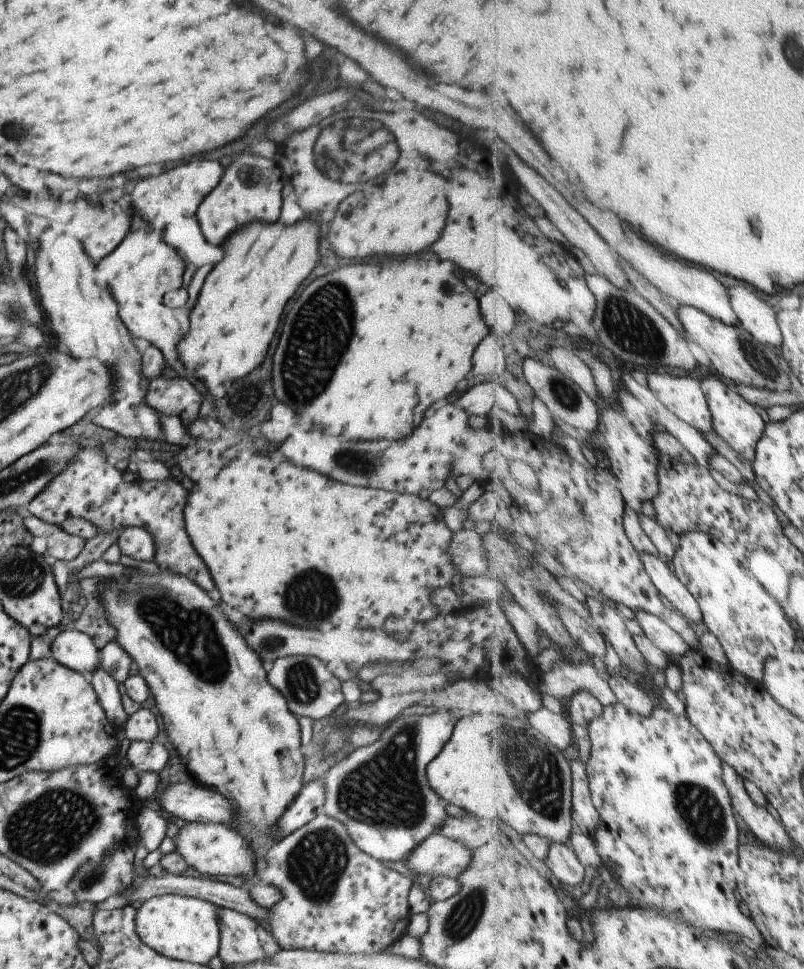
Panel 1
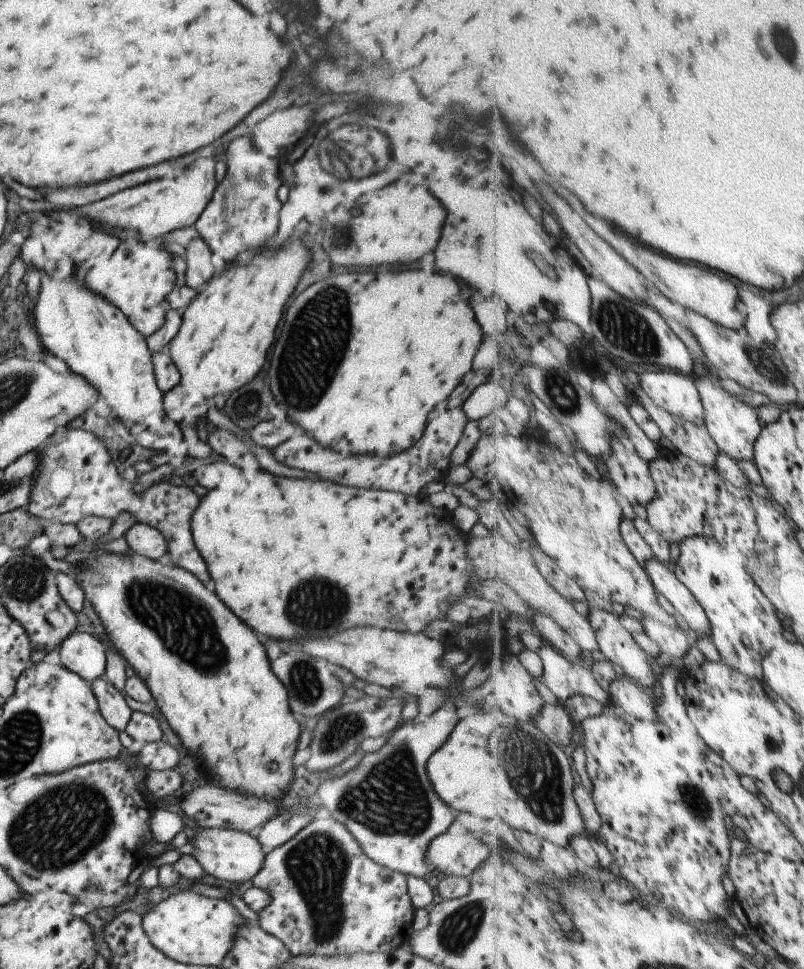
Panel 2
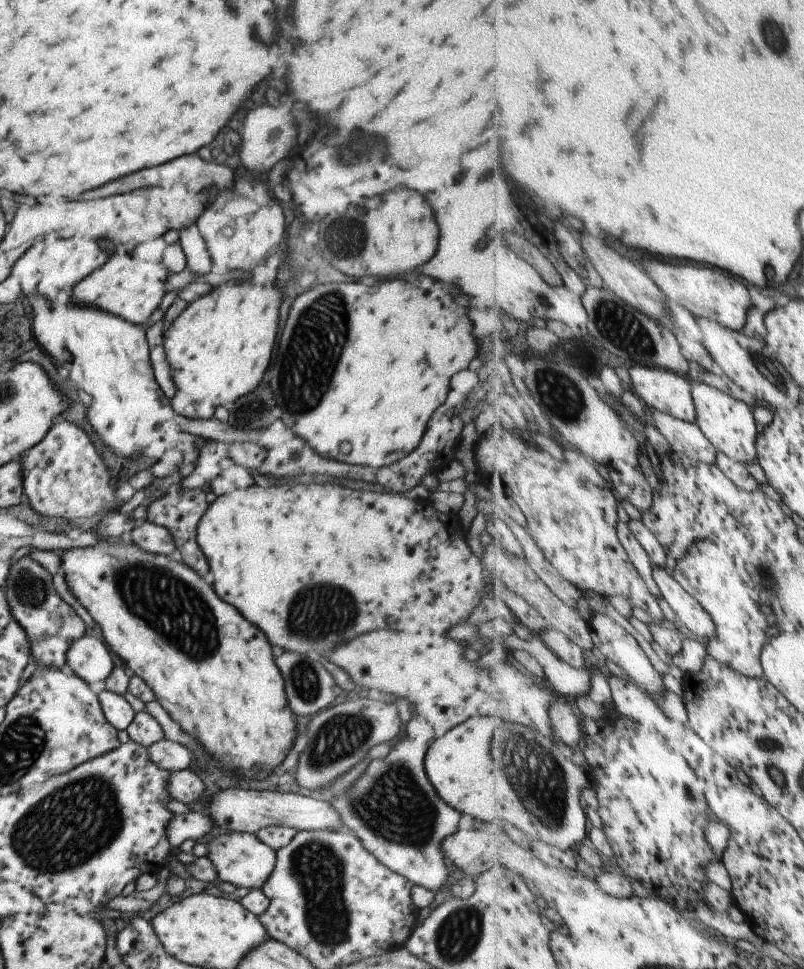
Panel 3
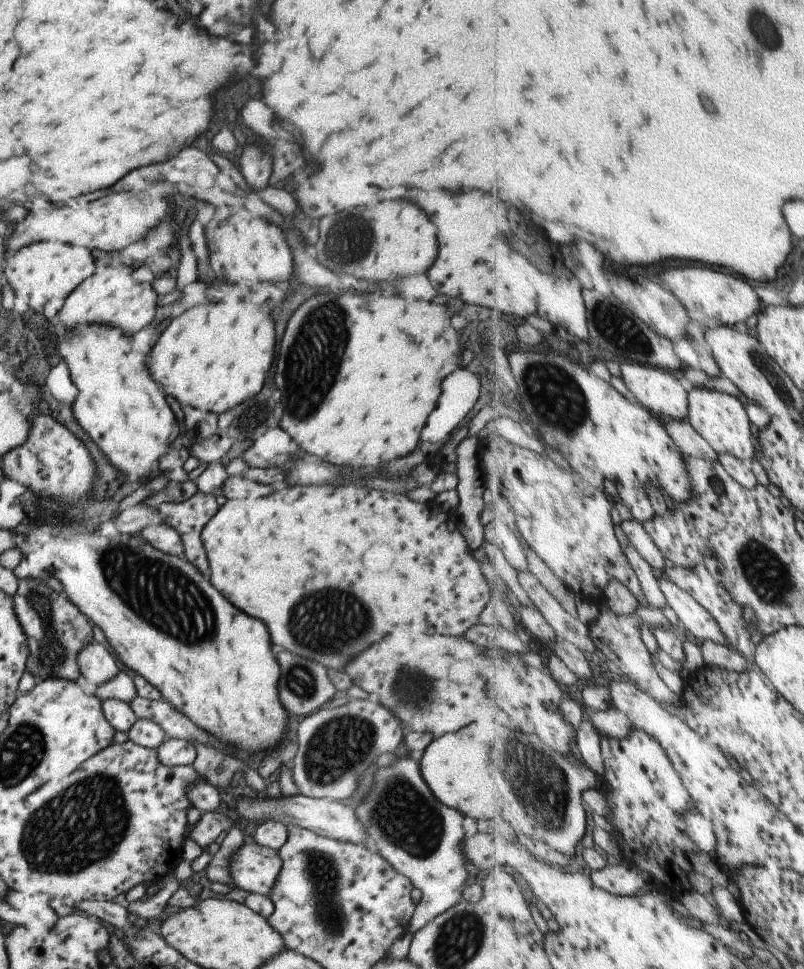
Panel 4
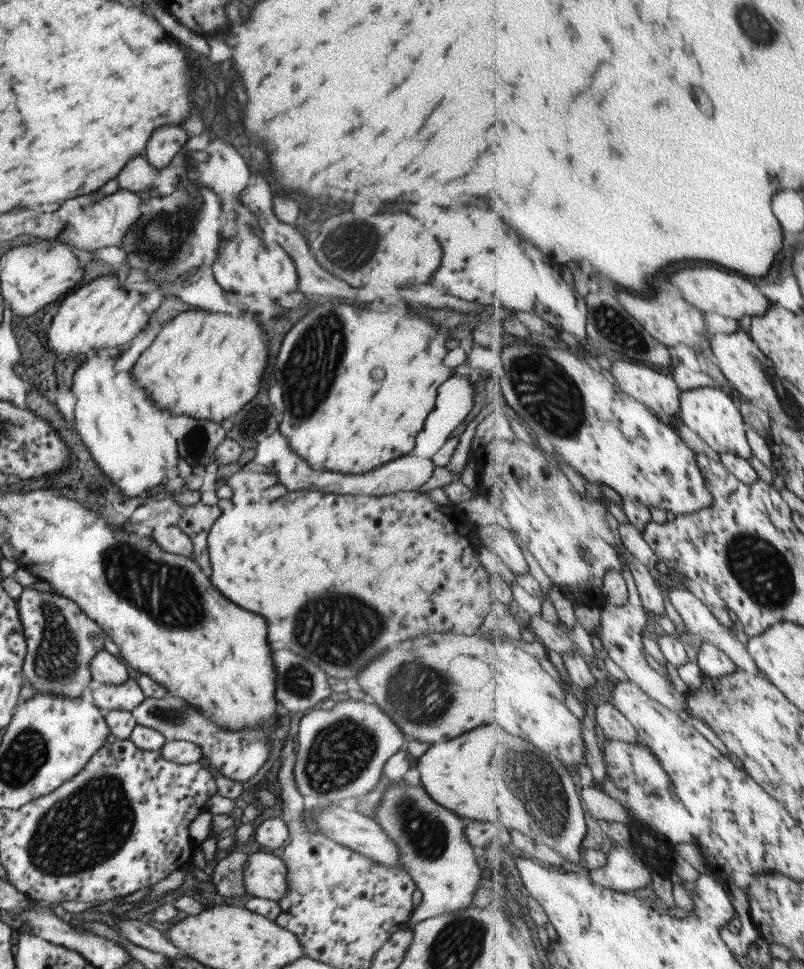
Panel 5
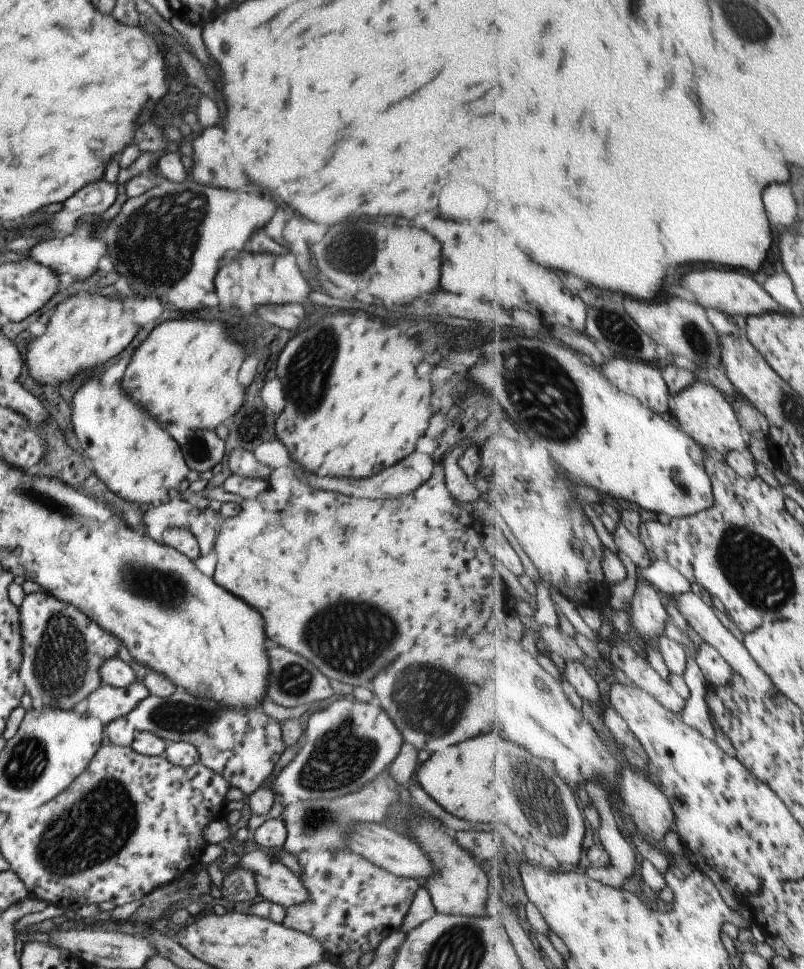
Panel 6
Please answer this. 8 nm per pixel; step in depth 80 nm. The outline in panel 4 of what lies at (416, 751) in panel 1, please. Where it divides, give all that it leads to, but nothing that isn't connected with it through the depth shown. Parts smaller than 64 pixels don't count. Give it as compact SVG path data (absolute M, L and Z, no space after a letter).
M412 754L399 756L390 766L377 767L373 774L374 782L371 782L367 794L357 806L352 808L356 821L362 825L368 837L368 847L386 860L400 875L407 878L420 895L406 928L410 934L417 932L417 929L427 924L427 921L434 916L455 906L462 898L463 888L469 882L475 883L477 878L475 872L468 866L461 848L461 842L468 831L468 822L462 814L435 800L435 796L429 792L429 788L421 778L417 757Z

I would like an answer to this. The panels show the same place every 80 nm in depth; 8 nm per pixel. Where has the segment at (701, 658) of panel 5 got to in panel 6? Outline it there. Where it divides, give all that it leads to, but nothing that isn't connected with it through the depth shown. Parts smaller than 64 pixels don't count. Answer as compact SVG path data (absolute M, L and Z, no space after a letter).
M704 642L694 654L695 661L705 676L707 685L726 685L734 675L733 667L725 657L711 644Z

